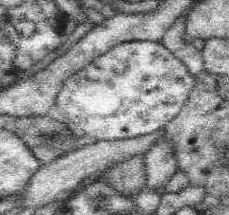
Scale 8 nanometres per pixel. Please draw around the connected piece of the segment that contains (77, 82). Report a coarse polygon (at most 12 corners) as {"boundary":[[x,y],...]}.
{"boundary":[[160,42],[120,43],[51,114],[97,141],[166,127],[195,79]]}

